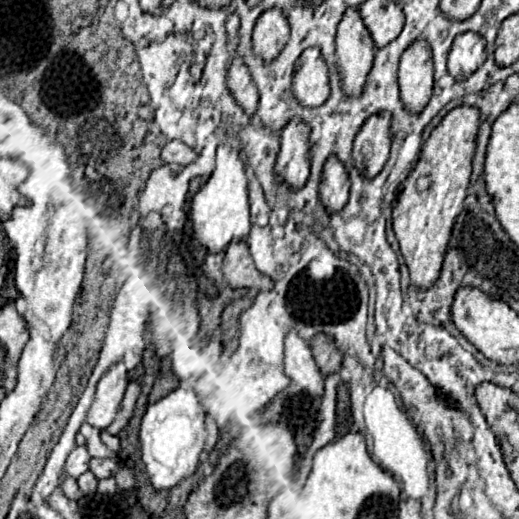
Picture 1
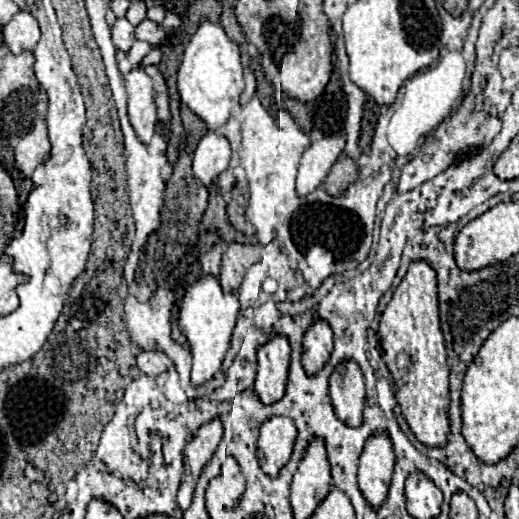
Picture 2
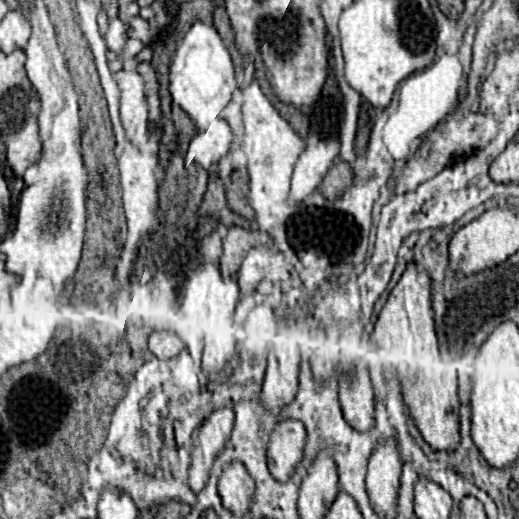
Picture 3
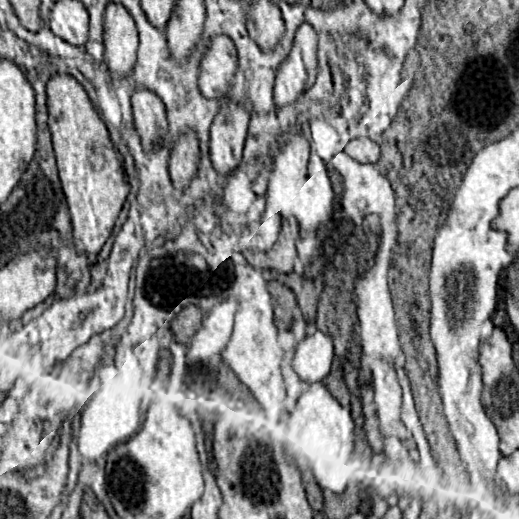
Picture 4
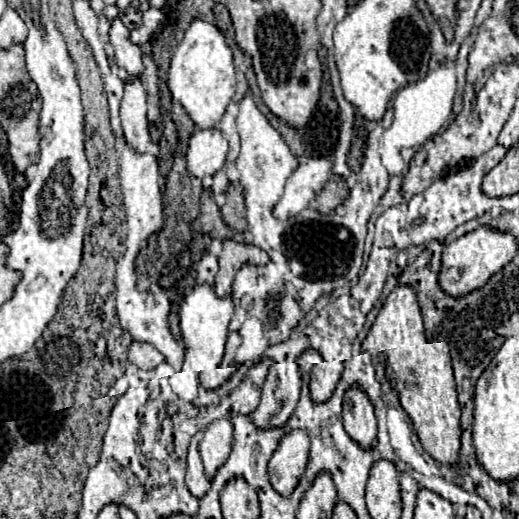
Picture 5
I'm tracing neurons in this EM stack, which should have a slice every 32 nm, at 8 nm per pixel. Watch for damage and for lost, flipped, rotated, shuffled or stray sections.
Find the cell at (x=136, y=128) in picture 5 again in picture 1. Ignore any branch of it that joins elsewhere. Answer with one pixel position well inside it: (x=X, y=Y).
(x=109, y=394)

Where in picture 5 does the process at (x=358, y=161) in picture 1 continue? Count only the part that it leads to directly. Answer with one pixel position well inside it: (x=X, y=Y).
(x=360, y=422)

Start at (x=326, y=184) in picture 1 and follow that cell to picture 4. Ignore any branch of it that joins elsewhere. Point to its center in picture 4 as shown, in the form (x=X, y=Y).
(x=183, y=163)

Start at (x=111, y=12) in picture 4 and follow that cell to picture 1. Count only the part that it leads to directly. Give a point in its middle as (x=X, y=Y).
(x=416, y=75)

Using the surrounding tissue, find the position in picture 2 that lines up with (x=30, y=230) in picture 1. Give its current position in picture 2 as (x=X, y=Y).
(x=32, y=250)

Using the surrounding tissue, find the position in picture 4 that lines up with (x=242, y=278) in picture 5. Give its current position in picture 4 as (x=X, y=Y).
(x=270, y=233)

